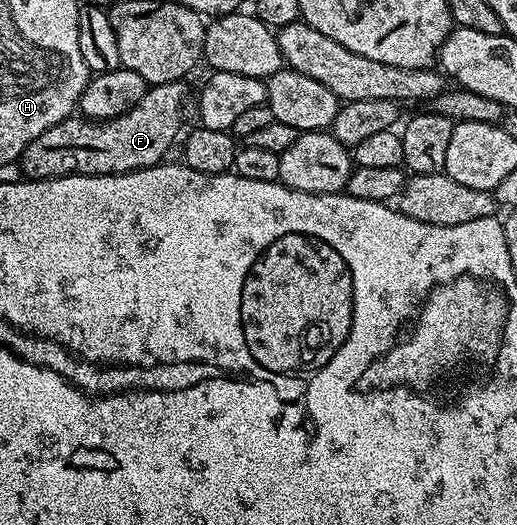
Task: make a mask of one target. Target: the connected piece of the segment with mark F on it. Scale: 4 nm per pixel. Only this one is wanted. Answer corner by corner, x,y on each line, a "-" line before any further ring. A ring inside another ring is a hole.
180,80
154,84
137,105
115,118
70,118
43,130
43,134
21,152
22,173
31,180
50,180
56,176
118,176
120,172
134,172
162,163
168,157
165,155
169,147
176,145
182,135
185,86

